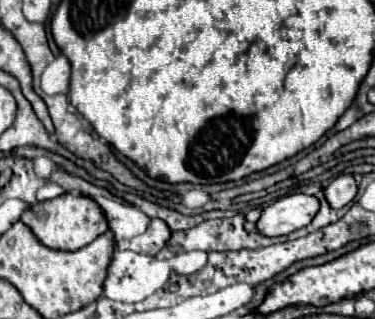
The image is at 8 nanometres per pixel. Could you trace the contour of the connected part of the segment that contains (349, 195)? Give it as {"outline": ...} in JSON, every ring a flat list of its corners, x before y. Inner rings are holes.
{"outline":[[339,175,325,187,325,197,333,209,341,209,355,199,357,189,355,175]]}

